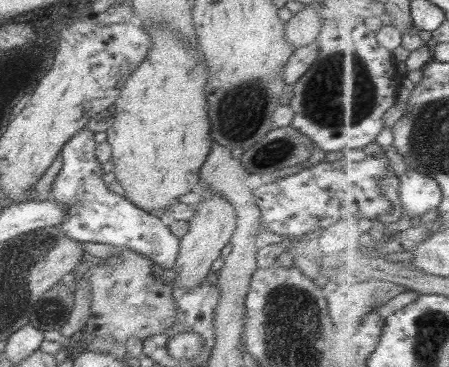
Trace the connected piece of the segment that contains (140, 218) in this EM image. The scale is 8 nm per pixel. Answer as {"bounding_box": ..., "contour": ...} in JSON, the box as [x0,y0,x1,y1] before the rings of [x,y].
{"bounding_box":[49,127,178,281],"contour":[[[86,127],[78,131],[61,148],[61,167],[51,184],[49,196],[68,206],[66,218],[58,226],[65,238],[77,242],[109,244],[116,248],[129,249],[147,257],[157,266],[163,266],[162,274],[171,281],[176,277],[172,271],[178,254],[178,239],[168,229],[167,221],[136,207],[123,195],[109,191],[103,183],[102,166],[95,158],[94,133]]]}

